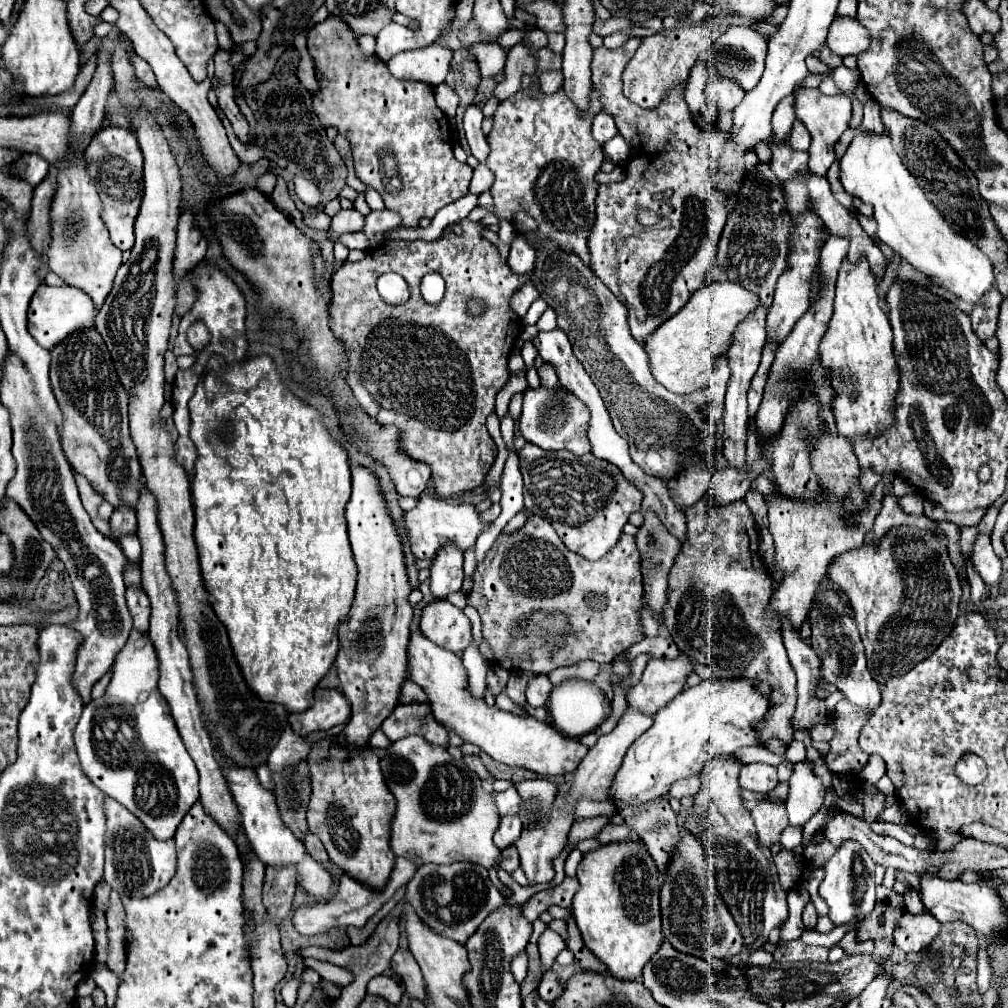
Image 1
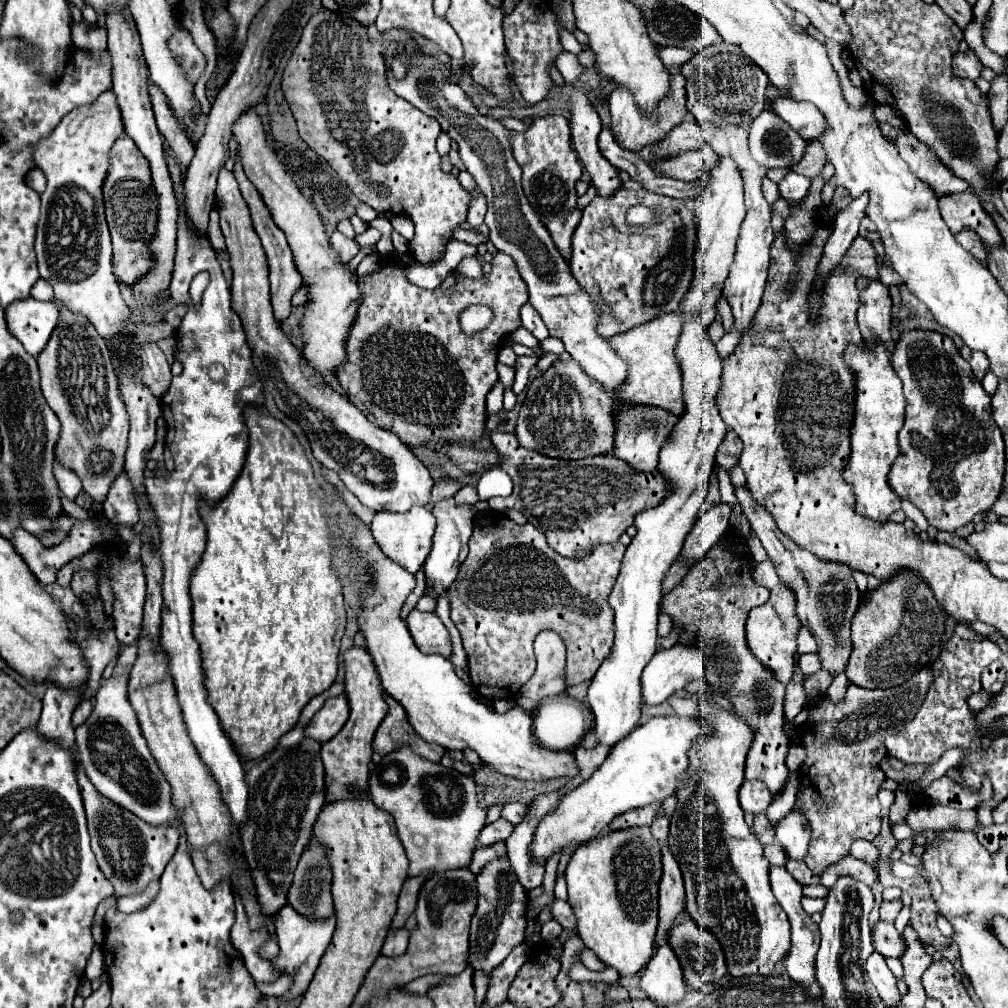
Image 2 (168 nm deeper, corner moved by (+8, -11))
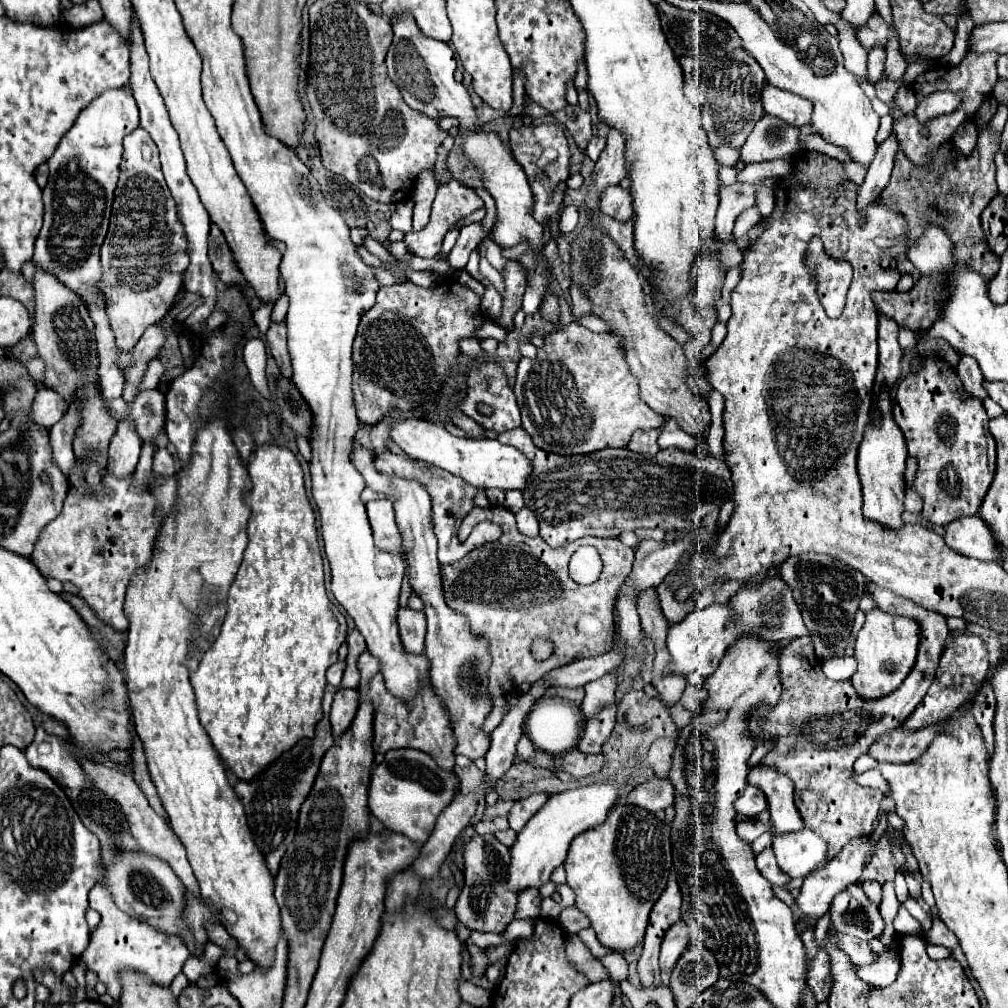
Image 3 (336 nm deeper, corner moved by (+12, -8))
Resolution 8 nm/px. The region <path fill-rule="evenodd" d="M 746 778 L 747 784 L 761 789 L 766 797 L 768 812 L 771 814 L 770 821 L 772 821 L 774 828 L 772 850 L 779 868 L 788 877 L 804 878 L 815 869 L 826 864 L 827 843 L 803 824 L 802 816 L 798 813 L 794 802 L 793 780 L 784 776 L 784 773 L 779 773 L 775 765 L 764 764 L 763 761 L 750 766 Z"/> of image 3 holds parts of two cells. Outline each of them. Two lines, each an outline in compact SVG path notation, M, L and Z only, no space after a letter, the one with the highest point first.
M762 761L748 768L746 778L747 784L763 791L774 834L798 832L798 829L806 828L795 806L794 783L790 777L779 773L775 765Z
M807 828L773 834L772 850L779 868L788 877L804 878L826 864L826 841Z

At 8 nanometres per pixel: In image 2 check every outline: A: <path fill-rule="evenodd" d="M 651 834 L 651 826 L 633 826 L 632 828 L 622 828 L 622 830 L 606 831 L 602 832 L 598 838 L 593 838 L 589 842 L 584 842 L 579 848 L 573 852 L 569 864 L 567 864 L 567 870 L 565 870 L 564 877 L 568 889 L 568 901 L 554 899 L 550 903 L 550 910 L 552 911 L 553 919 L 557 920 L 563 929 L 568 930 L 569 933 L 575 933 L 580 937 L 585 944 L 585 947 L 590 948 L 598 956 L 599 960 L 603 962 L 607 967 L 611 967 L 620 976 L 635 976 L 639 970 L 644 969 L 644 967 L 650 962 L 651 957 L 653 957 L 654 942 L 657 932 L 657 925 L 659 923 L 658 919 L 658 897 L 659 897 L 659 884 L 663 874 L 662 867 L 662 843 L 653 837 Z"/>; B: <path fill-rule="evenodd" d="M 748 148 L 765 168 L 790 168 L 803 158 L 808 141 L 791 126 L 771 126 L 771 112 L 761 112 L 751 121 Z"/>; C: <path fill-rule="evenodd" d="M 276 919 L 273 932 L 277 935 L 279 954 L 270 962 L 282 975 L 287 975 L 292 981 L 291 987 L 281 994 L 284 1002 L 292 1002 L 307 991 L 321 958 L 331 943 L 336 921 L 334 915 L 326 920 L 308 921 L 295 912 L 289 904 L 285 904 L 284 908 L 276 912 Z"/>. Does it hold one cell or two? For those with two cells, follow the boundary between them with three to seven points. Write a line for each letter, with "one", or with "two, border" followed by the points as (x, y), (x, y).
A: two, border (568, 900), (576, 920), (575, 932)
B: one
C: one

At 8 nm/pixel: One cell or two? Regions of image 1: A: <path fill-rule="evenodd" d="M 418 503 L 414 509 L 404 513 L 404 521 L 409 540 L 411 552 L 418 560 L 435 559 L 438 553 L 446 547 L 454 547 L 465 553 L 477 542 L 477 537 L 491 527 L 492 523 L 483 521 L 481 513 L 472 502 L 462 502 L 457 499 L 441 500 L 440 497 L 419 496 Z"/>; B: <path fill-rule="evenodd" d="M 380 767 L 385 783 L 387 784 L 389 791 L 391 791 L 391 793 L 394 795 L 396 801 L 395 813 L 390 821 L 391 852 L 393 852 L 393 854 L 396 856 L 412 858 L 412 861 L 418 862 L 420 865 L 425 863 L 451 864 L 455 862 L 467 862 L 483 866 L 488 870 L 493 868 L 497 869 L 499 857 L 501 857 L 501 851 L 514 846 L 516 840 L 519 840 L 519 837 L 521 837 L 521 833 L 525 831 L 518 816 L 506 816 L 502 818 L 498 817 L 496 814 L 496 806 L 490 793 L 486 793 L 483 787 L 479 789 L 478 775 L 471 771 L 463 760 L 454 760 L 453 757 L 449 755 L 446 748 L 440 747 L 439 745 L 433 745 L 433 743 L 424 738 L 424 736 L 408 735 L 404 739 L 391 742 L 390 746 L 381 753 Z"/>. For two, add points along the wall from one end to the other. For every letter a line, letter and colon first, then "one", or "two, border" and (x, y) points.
A: one
B: two, border (501, 818), (493, 835), (493, 842), (500, 851)

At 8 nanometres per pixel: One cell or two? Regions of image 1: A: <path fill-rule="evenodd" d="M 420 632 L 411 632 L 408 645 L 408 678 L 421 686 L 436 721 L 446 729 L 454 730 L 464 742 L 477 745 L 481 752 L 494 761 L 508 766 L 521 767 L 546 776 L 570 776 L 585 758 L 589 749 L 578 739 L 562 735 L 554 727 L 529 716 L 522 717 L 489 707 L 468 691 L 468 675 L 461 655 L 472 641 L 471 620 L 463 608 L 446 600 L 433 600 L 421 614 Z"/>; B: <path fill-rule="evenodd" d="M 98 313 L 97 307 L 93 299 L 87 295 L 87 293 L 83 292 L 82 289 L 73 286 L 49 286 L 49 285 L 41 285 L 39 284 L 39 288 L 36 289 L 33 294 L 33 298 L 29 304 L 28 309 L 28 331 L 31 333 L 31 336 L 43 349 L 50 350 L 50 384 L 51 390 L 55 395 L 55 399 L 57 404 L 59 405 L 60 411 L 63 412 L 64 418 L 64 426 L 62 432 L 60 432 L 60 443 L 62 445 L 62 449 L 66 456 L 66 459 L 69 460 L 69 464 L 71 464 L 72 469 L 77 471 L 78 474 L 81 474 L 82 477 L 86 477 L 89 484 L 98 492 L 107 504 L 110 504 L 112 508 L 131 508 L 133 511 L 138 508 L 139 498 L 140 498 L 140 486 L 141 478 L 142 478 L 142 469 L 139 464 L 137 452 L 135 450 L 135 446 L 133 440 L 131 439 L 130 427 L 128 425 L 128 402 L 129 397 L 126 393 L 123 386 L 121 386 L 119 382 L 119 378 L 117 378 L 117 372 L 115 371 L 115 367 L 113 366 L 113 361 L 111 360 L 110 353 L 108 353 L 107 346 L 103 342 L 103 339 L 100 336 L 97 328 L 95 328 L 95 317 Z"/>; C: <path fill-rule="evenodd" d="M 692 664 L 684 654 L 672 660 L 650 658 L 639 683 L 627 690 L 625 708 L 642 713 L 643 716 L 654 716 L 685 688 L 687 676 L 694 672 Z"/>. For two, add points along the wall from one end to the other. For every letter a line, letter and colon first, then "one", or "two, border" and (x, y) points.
A: two, border (419, 632), (439, 646), (447, 648), (459, 656)
B: two, border (94, 328), (84, 328), (81, 331), (75, 332), (50, 350)
C: one

